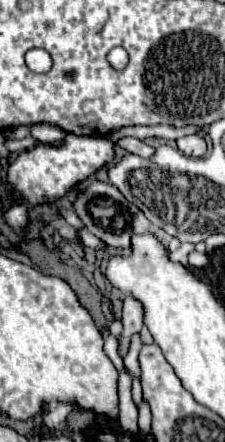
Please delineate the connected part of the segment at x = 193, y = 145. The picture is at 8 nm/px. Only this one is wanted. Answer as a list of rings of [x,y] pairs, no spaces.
[[[186,135],[178,139],[178,149],[188,157],[204,157],[206,155],[206,141],[200,135]]]

